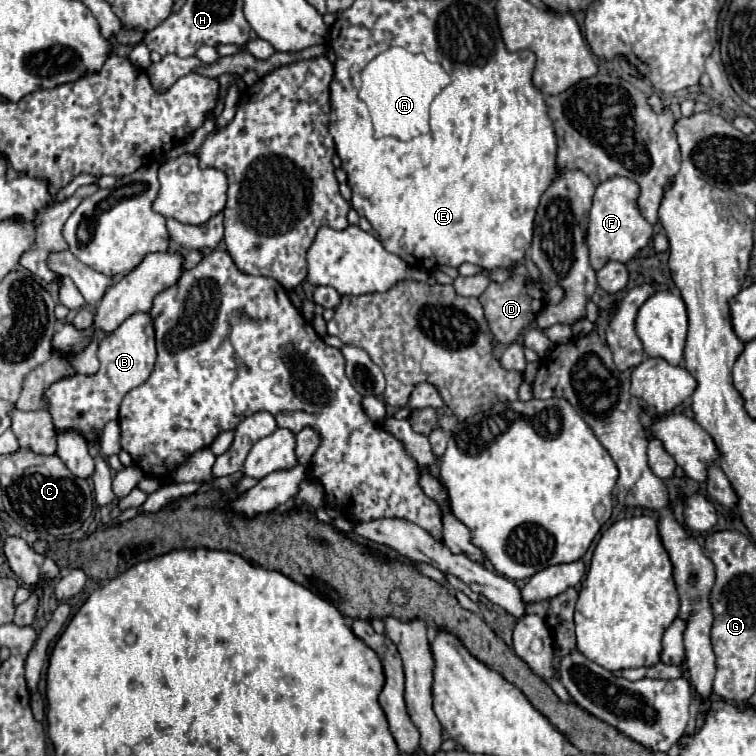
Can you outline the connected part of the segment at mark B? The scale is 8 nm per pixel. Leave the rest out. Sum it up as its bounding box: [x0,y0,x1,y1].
[45,314,157,438]

